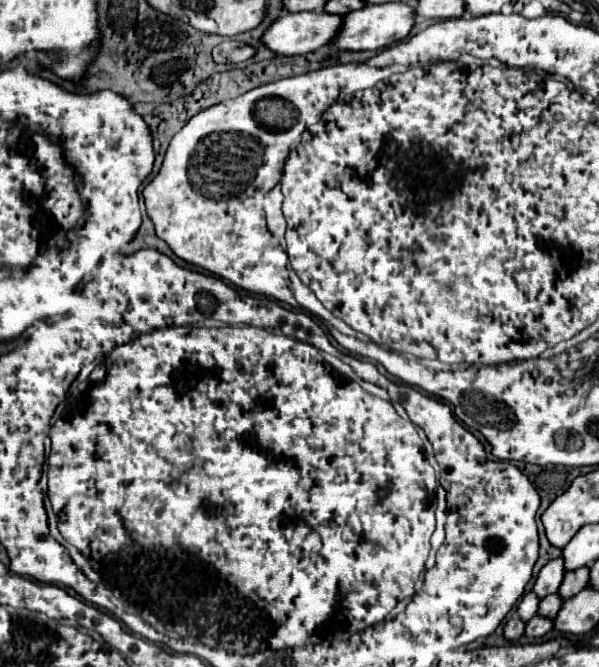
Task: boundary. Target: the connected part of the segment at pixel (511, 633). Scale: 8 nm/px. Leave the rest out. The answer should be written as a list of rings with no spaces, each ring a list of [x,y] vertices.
[[[514,616],[514,618],[510,618],[510,620],[506,622],[506,626],[504,626],[504,636],[506,636],[508,640],[518,640],[518,638],[524,634],[524,630],[526,630],[526,622],[522,622],[518,616]]]

